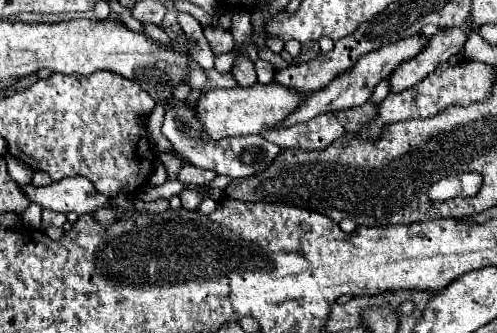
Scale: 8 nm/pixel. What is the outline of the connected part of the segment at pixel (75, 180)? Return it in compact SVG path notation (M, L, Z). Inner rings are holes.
M69 177L45 187L29 185L21 189L25 189L25 195L29 195L31 203L37 203L41 209L51 209L59 213L75 211L77 215L83 215L105 205L111 205L111 207L117 205L121 209L133 207L133 201L127 195L117 195L117 199L107 199L99 195L93 183L85 177Z

